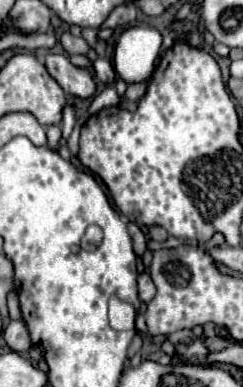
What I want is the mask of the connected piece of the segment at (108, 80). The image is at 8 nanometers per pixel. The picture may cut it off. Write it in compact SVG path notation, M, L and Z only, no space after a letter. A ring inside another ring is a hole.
M97 59L93 63L93 69L95 69L95 79L105 83L105 85L113 85L115 79L117 79L117 73L113 69L113 63L107 61L107 59Z

